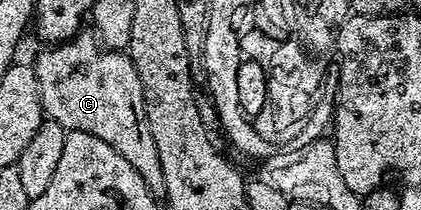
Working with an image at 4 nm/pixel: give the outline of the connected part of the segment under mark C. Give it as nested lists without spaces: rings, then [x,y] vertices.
[[[90,31],[79,32],[77,37],[71,37],[69,41],[43,49],[46,50],[32,61],[40,87],[43,114],[68,131],[84,131],[88,135],[96,135],[96,139],[104,139],[112,151],[120,151],[120,155],[124,155],[124,159],[128,159],[128,163],[140,171],[140,179],[144,179],[151,193],[165,194],[160,151],[156,151],[156,139],[152,139],[152,131],[148,127],[144,87],[140,87],[140,75],[136,75],[136,67],[130,56],[122,51],[103,49],[97,36]]]

